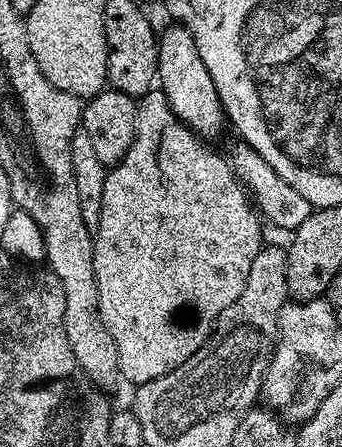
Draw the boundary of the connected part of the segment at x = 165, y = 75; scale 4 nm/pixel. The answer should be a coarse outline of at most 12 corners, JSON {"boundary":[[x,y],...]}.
{"boundary":[[172,23],[158,37],[158,85],[205,139],[226,129],[194,35]]}

